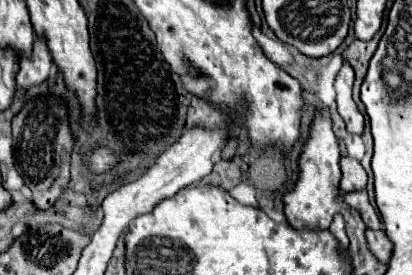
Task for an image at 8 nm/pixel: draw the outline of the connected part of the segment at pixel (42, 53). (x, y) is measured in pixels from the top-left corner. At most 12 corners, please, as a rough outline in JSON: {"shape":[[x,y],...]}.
{"shape":[[36,36],[30,56],[18,54],[18,86],[44,82],[52,68],[46,40]]}

